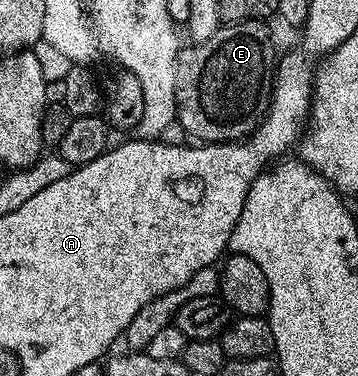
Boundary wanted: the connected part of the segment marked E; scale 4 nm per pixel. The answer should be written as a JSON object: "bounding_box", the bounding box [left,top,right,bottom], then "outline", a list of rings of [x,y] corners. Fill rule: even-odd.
{"bounding_box":[175,19,277,143],"outline":[[[250,19],[244,23],[228,23],[220,26],[217,33],[213,33],[213,37],[209,37],[209,41],[204,43],[191,43],[184,46],[179,53],[179,60],[175,66],[175,117],[178,123],[183,127],[184,136],[193,138],[195,141],[203,143],[230,143],[232,141],[242,141],[247,138],[251,132],[259,127],[260,121],[267,116],[267,110],[271,104],[271,93],[275,90],[275,68],[277,66],[277,54],[275,55],[275,43],[271,40],[271,31],[267,28],[266,22]]]}

